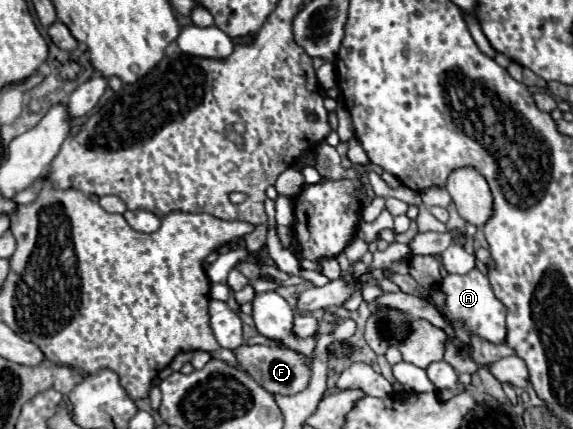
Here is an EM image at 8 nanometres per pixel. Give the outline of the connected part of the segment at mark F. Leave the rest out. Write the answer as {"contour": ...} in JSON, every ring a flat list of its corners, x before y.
{"contour":[[242,345,236,349,236,357,242,365,242,369,268,393,280,393,280,395,298,395,310,385,312,365,310,361,292,351,292,349,280,349,280,347,268,347,268,345]]}

